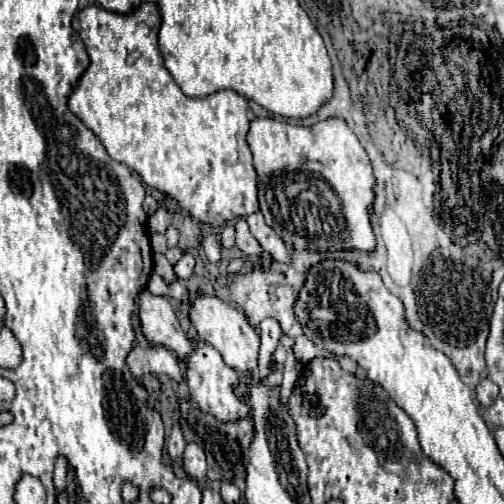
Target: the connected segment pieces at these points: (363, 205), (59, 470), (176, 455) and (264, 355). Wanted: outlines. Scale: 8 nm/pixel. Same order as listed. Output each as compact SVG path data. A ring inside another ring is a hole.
M333 116L319 120L313 126L299 126L275 118L253 118L247 144L253 152L253 166L257 170L259 208L265 222L277 230L287 246L293 244L295 248L313 248L319 252L333 248L357 248L369 252L375 248L375 236L369 224L369 204L373 204L375 186L373 170L367 152L343 118ZM277 184L283 184L283 198L275 192Z
M57 456L55 460L55 488L65 490L65 476L67 476L67 460L65 456Z
M175 424L173 430L171 430L171 436L169 436L169 440L167 440L167 452L169 452L169 458L171 458L173 462L179 460L181 454L183 454L183 448L185 448L185 438L183 438L183 432L181 432L179 424Z
M263 320L261 322L261 366L257 370L261 380L265 380L269 374L269 360L277 348L279 338L281 338L281 328L277 320Z

